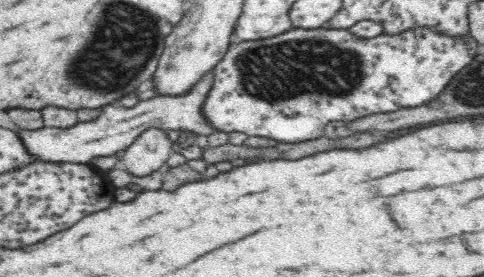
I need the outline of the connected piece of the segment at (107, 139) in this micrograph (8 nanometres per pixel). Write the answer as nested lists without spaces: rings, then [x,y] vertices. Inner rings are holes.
[[[213,70],[206,73],[193,87],[190,93],[184,96],[157,95],[156,97],[140,100],[130,108],[115,108],[105,105],[104,114],[92,122],[79,122],[69,129],[59,127],[43,127],[36,130],[19,128],[17,135],[21,137],[23,148],[33,155],[35,160],[49,163],[77,163],[91,164],[96,158],[120,154],[133,141],[137,141],[147,129],[186,130],[197,135],[210,135],[214,129],[208,125],[201,113],[203,102],[213,85]]]

